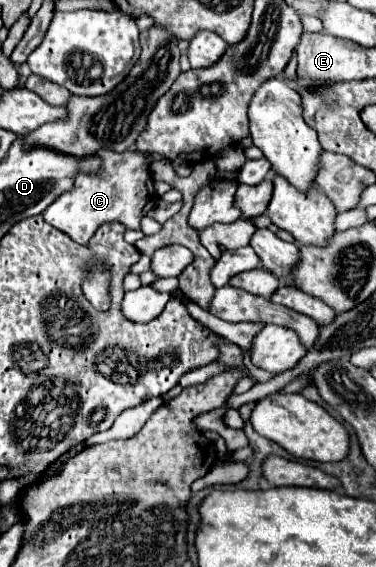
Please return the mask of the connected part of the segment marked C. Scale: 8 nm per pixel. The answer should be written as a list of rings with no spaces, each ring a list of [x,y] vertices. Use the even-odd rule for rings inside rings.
[[[100,149],[94,155],[102,159],[98,175],[80,173],[74,179],[74,187],[60,195],[44,213],[44,221],[62,233],[70,235],[76,243],[88,245],[88,239],[96,233],[96,229],[104,223],[118,221],[128,229],[140,229],[140,219],[155,207],[157,196],[152,191],[152,175],[150,167],[142,153],[138,151],[108,151]]]

